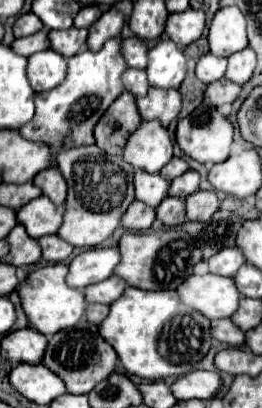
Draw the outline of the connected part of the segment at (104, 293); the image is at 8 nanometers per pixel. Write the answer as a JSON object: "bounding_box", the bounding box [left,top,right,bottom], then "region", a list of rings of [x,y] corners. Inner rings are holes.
{"bounding_box":[86,276,126,304],"region":[[[110,276],[110,280],[102,280],[98,284],[92,284],[86,288],[86,300],[88,302],[100,302],[100,304],[112,304],[122,296],[126,288],[126,282],[120,276]]]}

